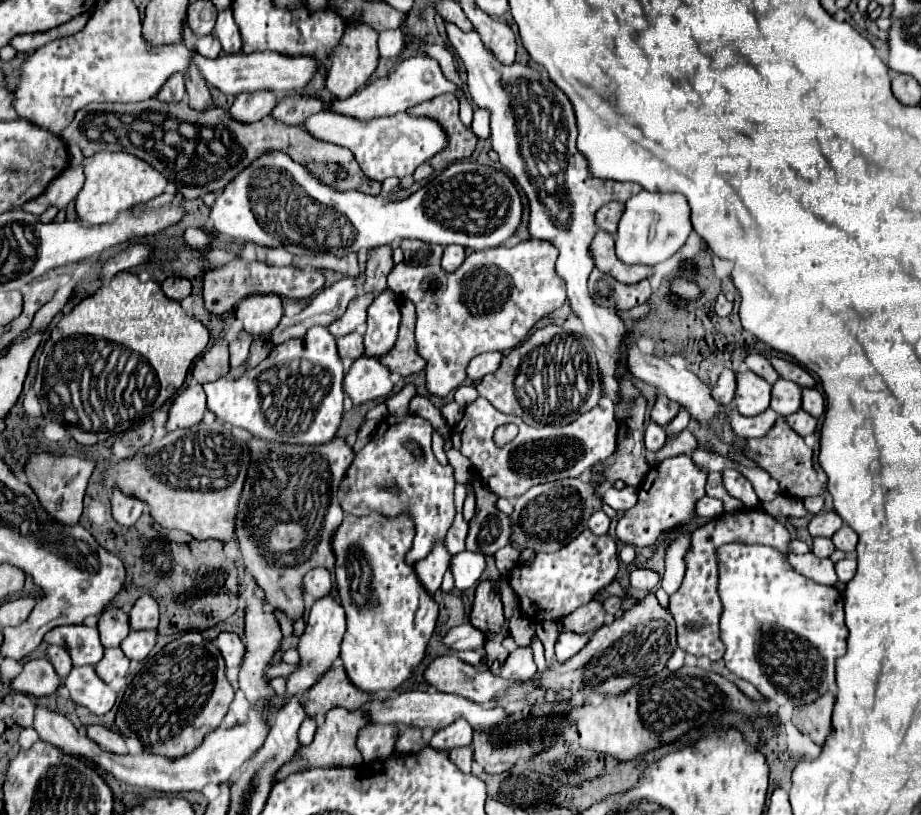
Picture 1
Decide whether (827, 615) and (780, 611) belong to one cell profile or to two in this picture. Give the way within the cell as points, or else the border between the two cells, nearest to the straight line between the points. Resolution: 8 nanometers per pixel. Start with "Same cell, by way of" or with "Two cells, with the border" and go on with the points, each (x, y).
Same cell, by way of (822, 633)

